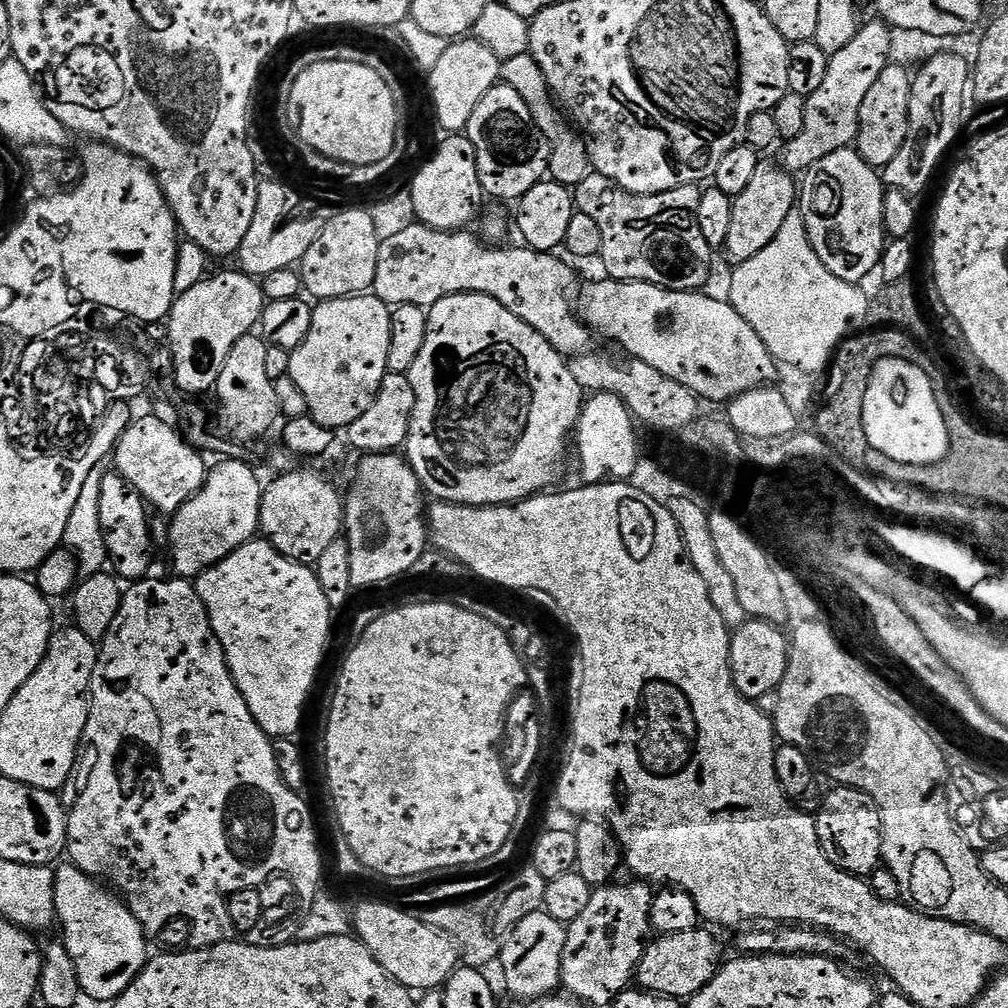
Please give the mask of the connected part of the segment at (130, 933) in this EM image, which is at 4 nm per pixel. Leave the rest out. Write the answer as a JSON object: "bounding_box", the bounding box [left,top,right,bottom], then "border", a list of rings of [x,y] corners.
{"bounding_box":[54,862,150,1002],"border":[[[71,862],[61,863],[59,867],[55,869],[56,877],[54,878],[56,920],[64,927],[62,943],[64,949],[70,954],[70,958],[74,958],[74,970],[78,970],[80,991],[87,999],[89,996],[92,1000],[115,1002],[136,981],[136,975],[148,963],[150,959],[149,937],[123,899],[109,891],[99,879],[88,876]]]}

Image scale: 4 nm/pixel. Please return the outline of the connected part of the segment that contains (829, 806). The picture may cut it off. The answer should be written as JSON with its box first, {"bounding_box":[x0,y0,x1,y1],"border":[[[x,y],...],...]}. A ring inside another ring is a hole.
{"bounding_box":[815,786,884,877],"border":[[[847,786],[833,787],[833,792],[824,800],[820,812],[815,813],[816,833],[820,839],[822,850],[834,866],[851,876],[871,877],[881,867],[882,842],[884,835],[880,829],[880,811],[874,798],[867,796],[862,790]]]}

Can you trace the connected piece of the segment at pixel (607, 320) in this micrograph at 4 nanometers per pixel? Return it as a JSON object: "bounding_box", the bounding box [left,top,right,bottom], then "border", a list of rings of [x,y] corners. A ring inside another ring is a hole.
{"bounding_box":[578,279,778,402],"border":[[[603,279],[598,281],[597,284],[588,284],[585,288],[583,285],[579,289],[578,315],[597,337],[606,336],[610,340],[617,340],[628,351],[625,353],[631,359],[646,362],[646,366],[654,366],[654,370],[666,374],[666,378],[674,378],[674,382],[682,382],[682,386],[694,390],[696,395],[705,401],[724,400],[723,402],[730,402],[735,396],[740,396],[741,393],[748,392],[751,388],[759,388],[777,379],[778,364],[772,352],[764,345],[762,338],[758,338],[758,334],[754,334],[750,322],[746,322],[746,318],[742,318],[742,314],[738,314],[738,310],[734,310],[727,299],[721,298],[721,300],[715,300],[712,296],[703,296],[705,293],[700,290],[695,292],[679,292],[678,290],[669,290],[669,288],[659,288],[656,284],[643,284],[637,280]]]}

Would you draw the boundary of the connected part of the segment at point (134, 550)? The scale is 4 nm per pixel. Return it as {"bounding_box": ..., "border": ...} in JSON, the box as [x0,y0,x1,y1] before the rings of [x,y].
{"bounding_box":[99,472,152,582],"border":[[[109,472],[104,476],[101,501],[99,502],[103,540],[106,542],[109,559],[115,573],[126,582],[145,579],[149,575],[148,570],[152,560],[152,538],[146,511],[148,511],[147,504],[128,480],[117,472]]]}

